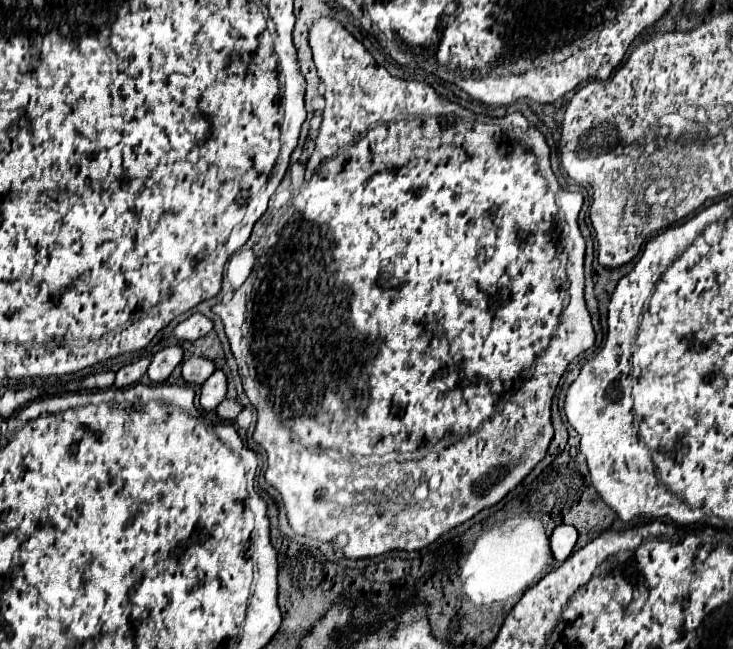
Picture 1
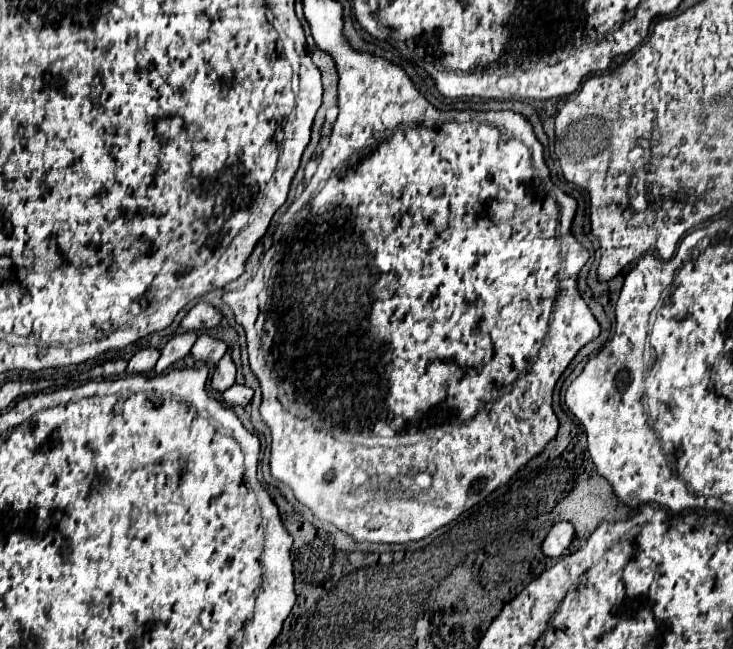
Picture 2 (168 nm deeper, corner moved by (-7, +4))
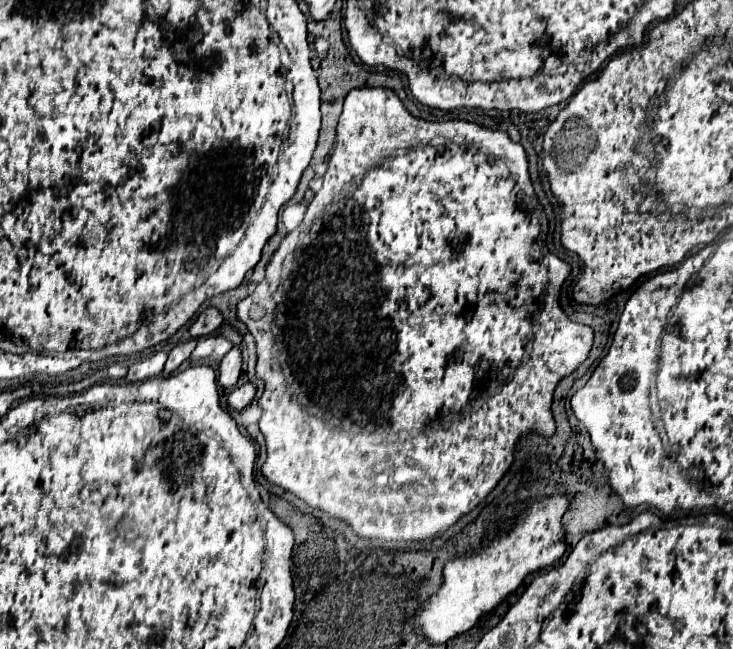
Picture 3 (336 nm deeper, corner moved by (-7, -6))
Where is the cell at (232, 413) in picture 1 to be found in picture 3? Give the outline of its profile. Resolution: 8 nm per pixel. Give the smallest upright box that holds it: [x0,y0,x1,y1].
[228,382,256,410]

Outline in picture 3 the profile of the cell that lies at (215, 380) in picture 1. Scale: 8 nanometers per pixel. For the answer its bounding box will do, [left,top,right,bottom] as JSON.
[218,346,242,388]

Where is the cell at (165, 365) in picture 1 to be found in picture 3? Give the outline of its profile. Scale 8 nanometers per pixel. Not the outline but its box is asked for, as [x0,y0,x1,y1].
[164,340,196,374]

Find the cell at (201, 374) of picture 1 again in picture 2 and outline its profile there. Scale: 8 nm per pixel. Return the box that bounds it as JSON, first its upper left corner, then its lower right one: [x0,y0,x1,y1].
[190,336,226,364]

